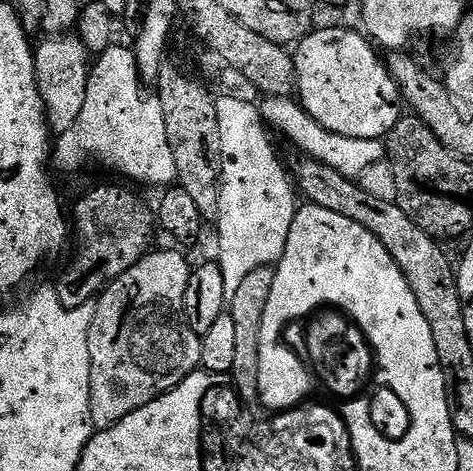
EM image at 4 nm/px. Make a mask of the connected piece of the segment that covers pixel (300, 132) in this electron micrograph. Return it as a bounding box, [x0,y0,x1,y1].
[259,96,385,180]

